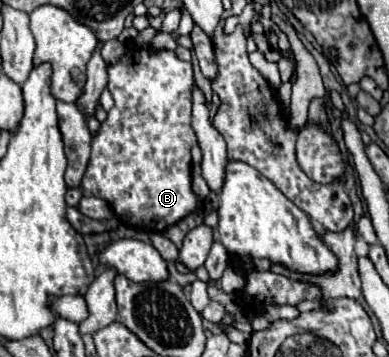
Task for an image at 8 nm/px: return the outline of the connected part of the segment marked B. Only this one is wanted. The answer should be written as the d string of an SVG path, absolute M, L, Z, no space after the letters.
M131 45L131 49L125 53L125 57L119 63L109 65L109 91L113 95L115 105L107 113L107 121L101 123L97 135L91 139L91 159L89 159L87 171L83 175L81 189L83 189L83 193L105 199L111 205L111 209L115 211L115 215L121 219L121 223L127 225L127 227L133 227L137 231L147 231L147 233L163 233L167 227L179 223L181 219L185 219L187 215L191 215L191 213L195 213L203 207L201 197L197 197L195 191L191 189L191 147L197 145L197 137L193 133L191 117L189 117L189 113L191 113L191 89L193 89L191 63L181 61L173 51L155 51L153 53L153 51L145 51L145 49L139 49L139 47Z

